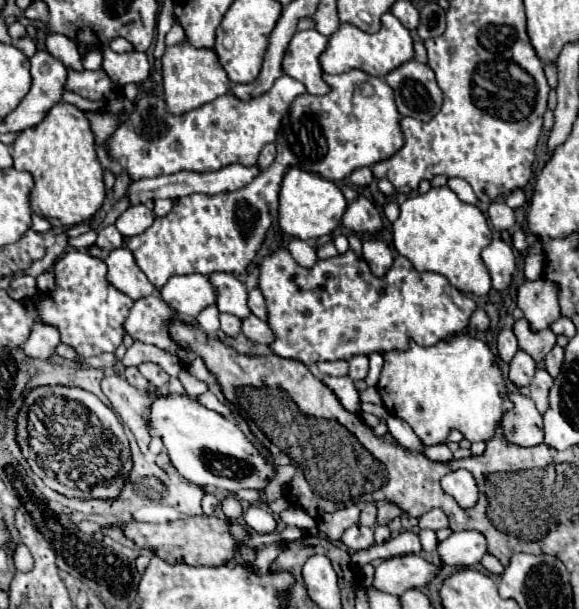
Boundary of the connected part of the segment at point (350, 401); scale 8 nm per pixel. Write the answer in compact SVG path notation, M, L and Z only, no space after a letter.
M349 375L345 377L323 377L321 379L327 387L333 389L333 393L339 397L339 401L343 401L343 407L347 411L353 411L353 413L359 413L361 409L361 399L359 399L359 391L353 383L353 379Z

